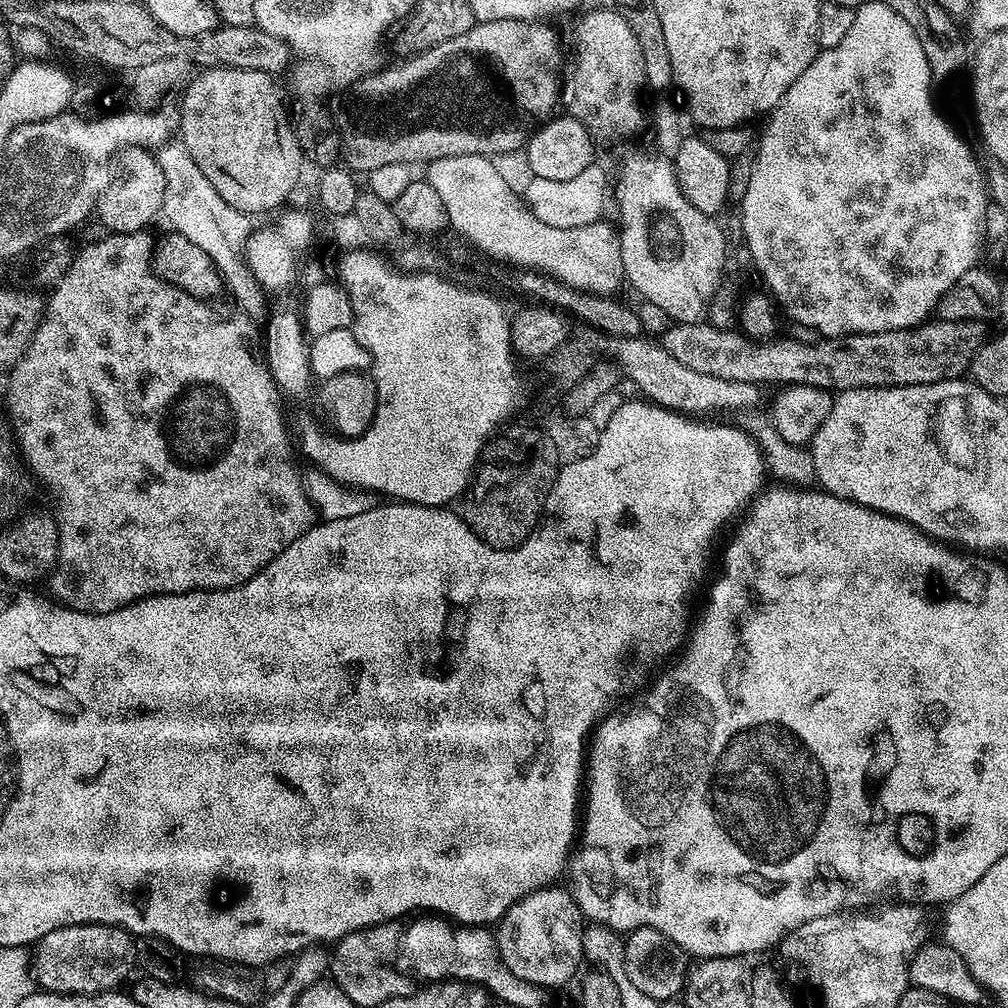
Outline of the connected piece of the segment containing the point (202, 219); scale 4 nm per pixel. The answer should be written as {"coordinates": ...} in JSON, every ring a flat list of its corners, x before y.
{"coordinates":[[164,142,154,152,158,166,162,166,162,174,166,178,163,219,168,219,168,228,173,233,184,235,210,256,220,272,227,295,236,299,237,306,244,310,243,315,249,321,267,321,270,313,268,314,268,300,264,297,266,289,256,280,245,255,248,237,254,228,254,224,248,221,251,220,249,213,230,206,230,202,226,202,226,198,222,198,222,194,218,194,214,186,210,186,210,178,206,178,206,174,198,170,198,162,190,158,184,143,175,143]]}

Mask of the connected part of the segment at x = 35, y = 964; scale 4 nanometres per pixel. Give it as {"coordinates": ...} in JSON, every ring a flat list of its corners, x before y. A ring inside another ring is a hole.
{"coordinates":[[75,924,50,930,35,945,30,967,34,980,43,991,61,992,67,996,95,996,98,992,111,992,121,987,120,983,131,974,136,963,136,940,131,932,116,924]]}

